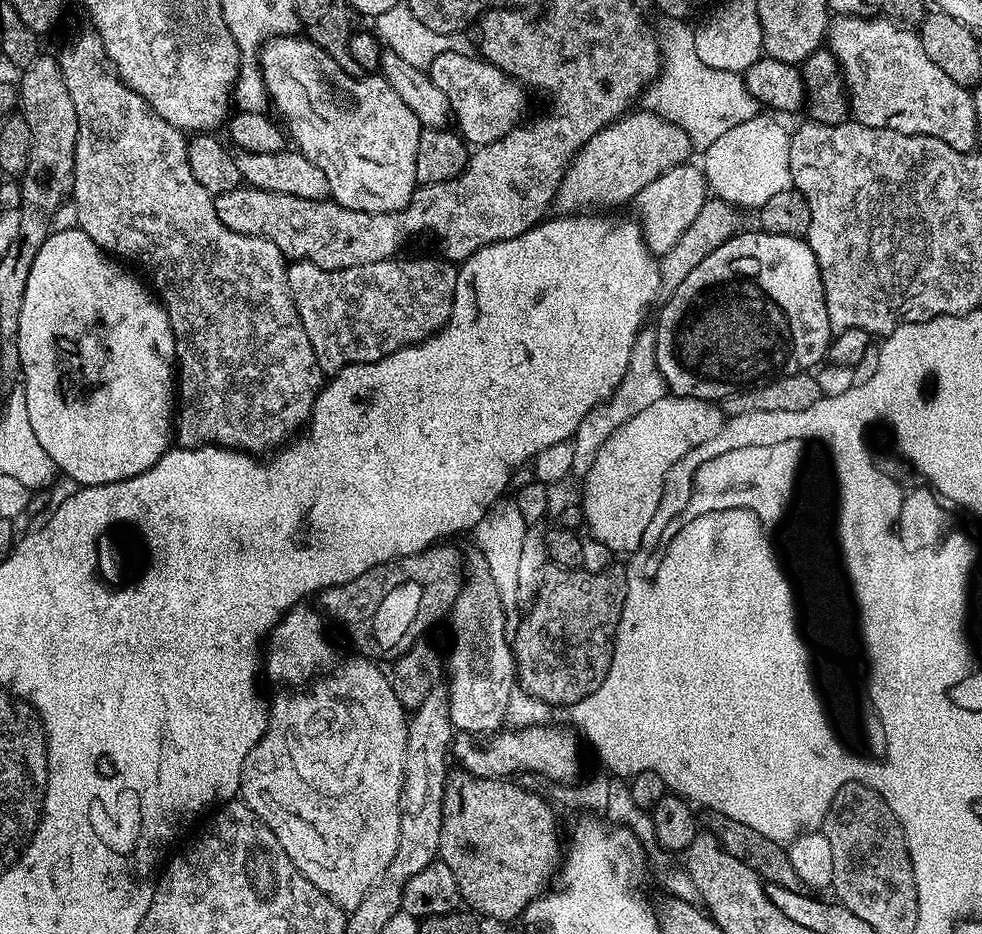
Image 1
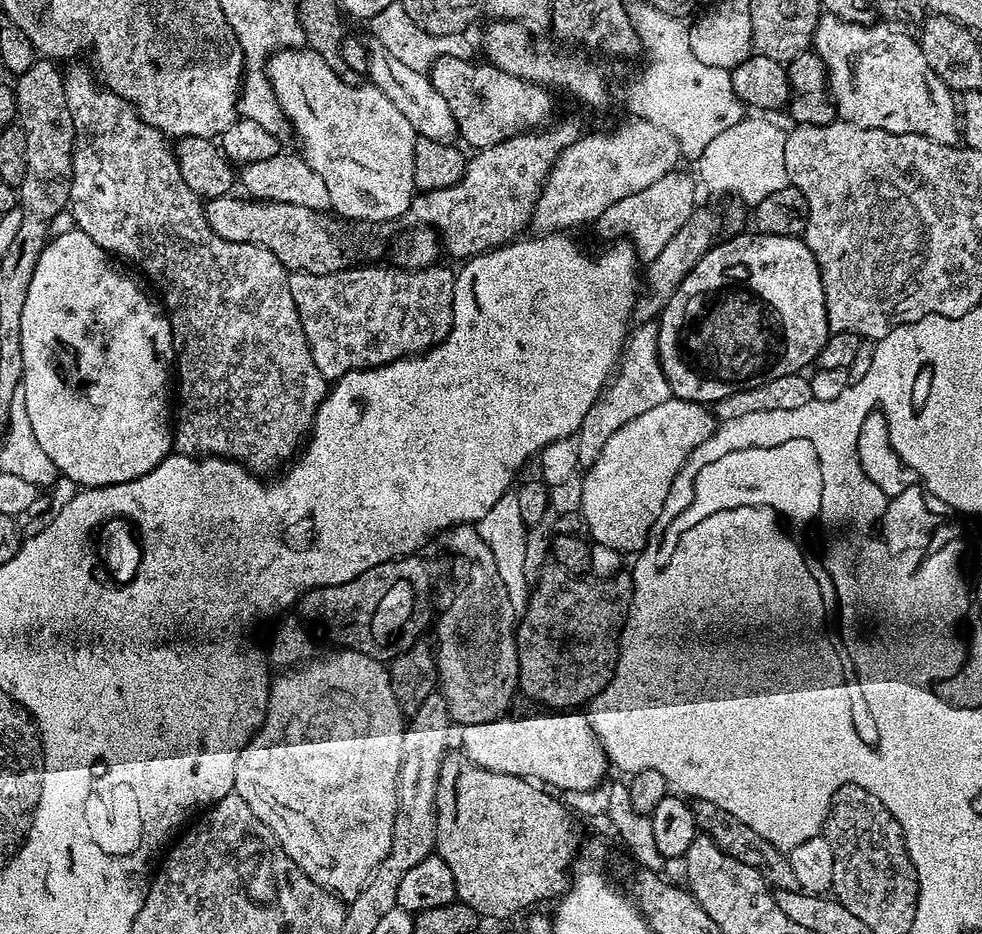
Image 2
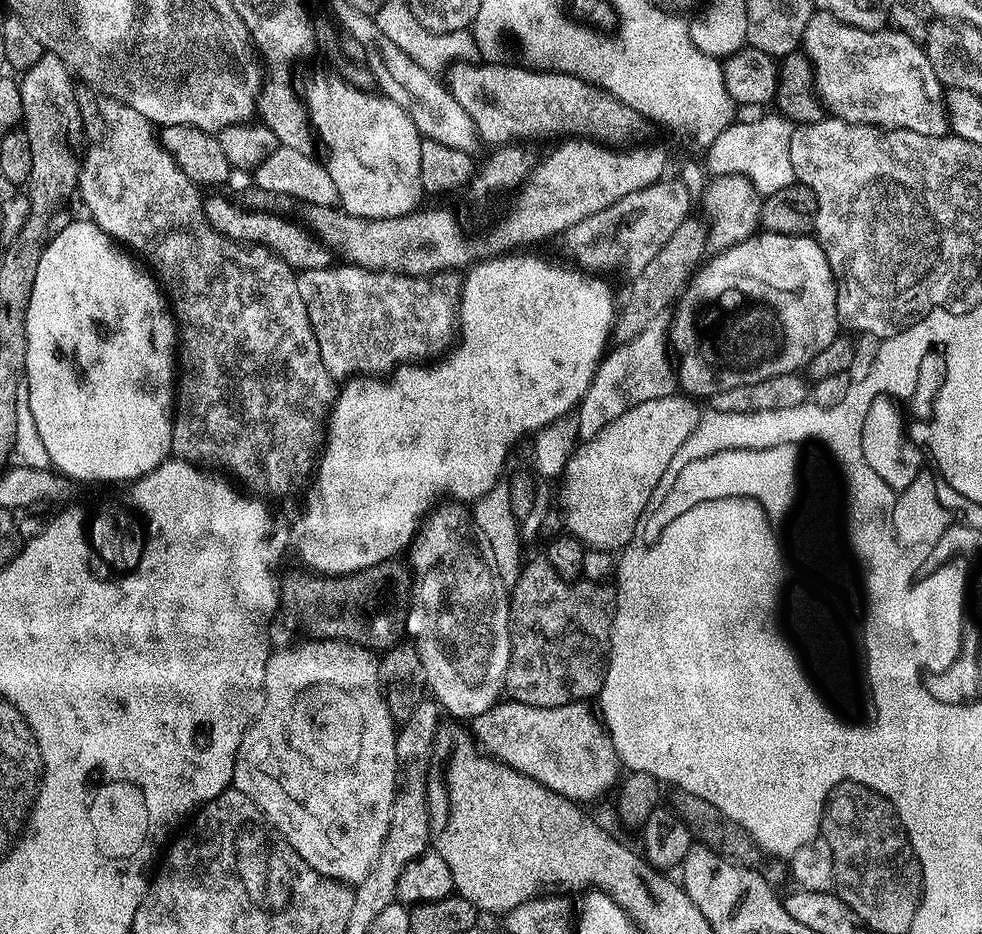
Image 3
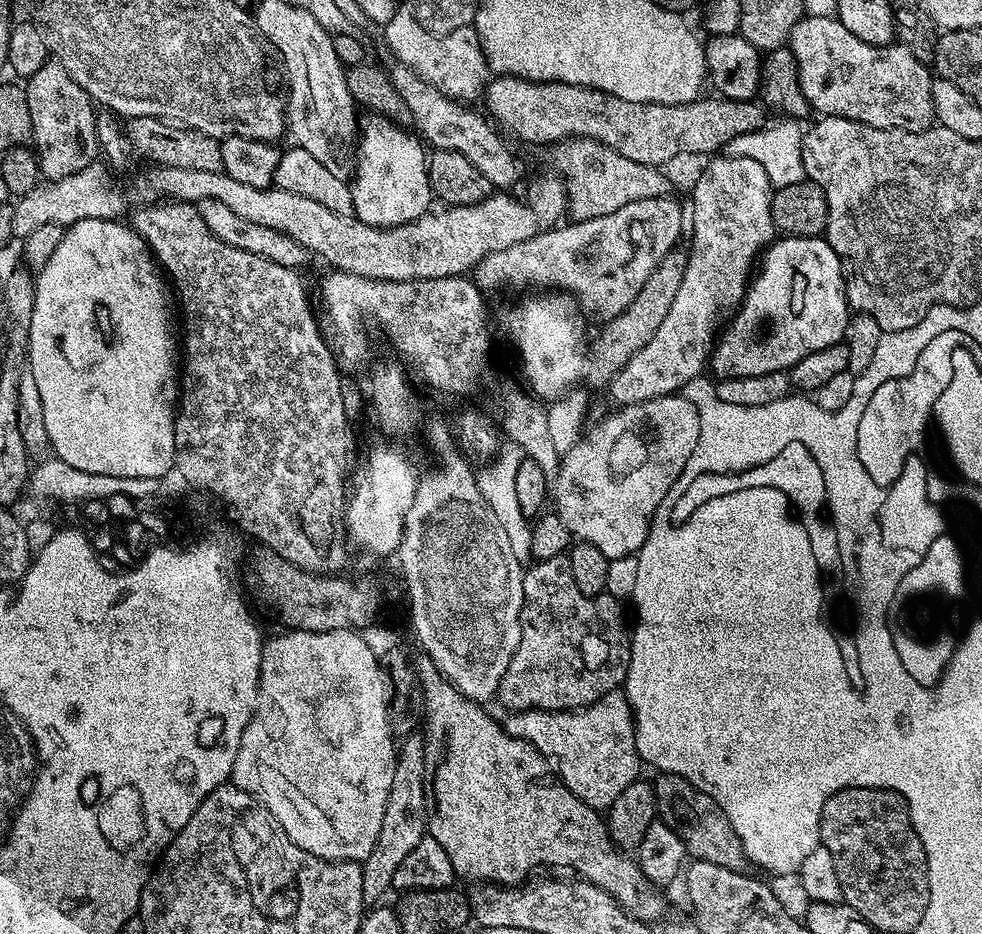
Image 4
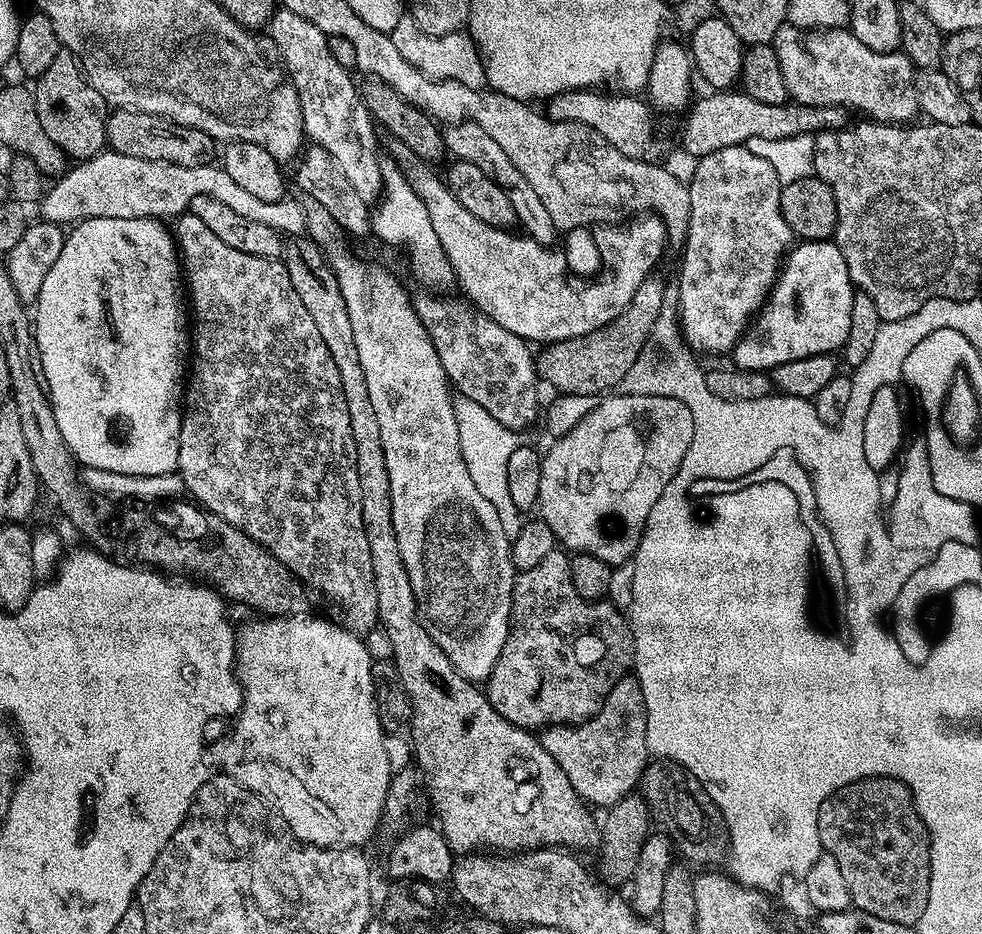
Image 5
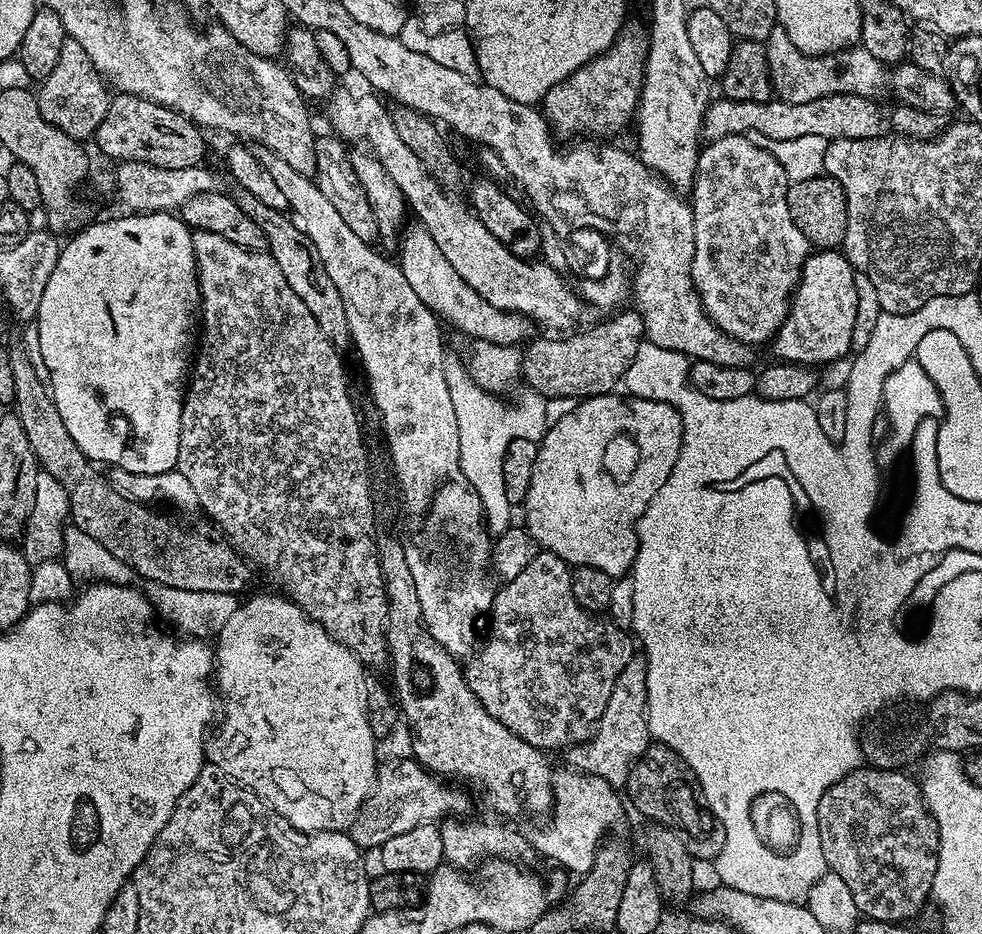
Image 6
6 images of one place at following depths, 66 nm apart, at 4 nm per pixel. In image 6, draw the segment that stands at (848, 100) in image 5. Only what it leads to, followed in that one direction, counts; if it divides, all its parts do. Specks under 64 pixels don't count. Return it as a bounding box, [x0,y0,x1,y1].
[763,27,890,104]

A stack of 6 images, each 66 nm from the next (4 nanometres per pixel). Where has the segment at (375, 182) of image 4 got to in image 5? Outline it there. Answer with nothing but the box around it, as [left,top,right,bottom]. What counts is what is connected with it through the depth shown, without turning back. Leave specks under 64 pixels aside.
[371,163,453,290]

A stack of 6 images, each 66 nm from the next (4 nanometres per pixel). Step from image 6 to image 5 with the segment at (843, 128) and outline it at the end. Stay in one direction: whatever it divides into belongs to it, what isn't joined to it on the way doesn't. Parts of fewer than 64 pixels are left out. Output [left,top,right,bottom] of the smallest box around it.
[683,90,849,158]

